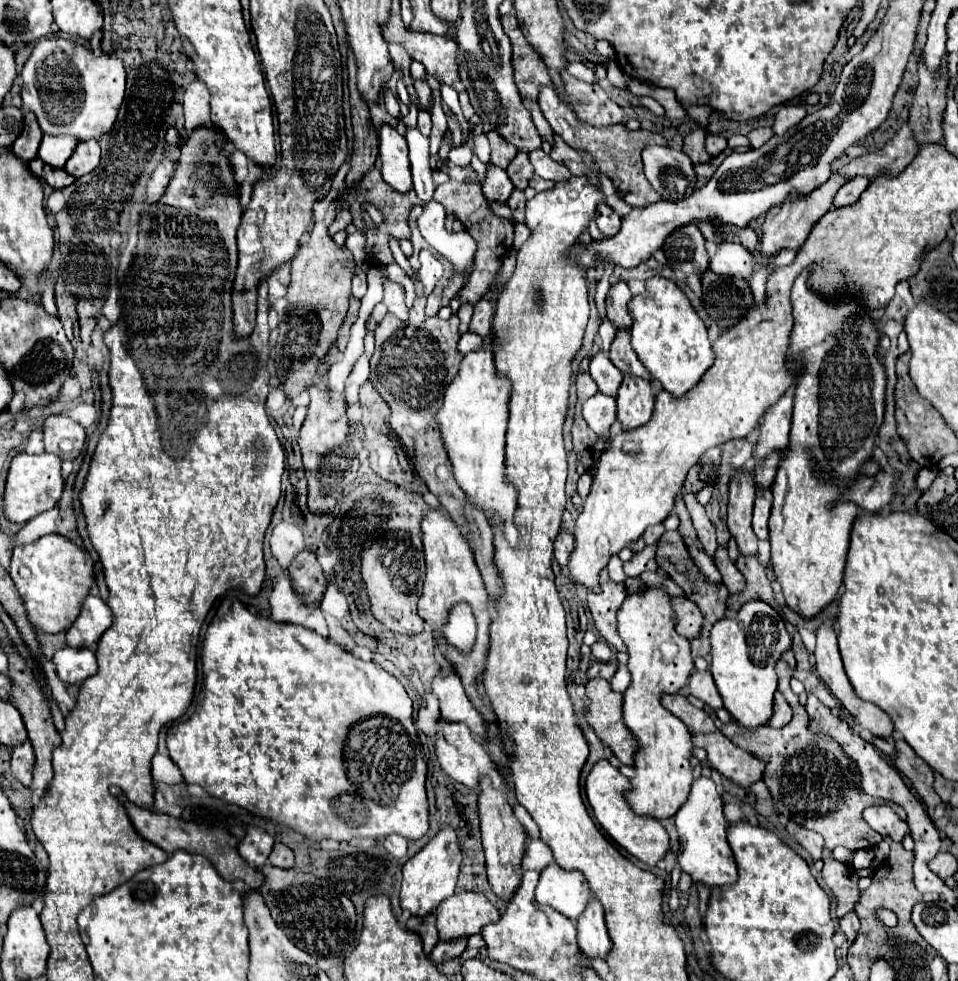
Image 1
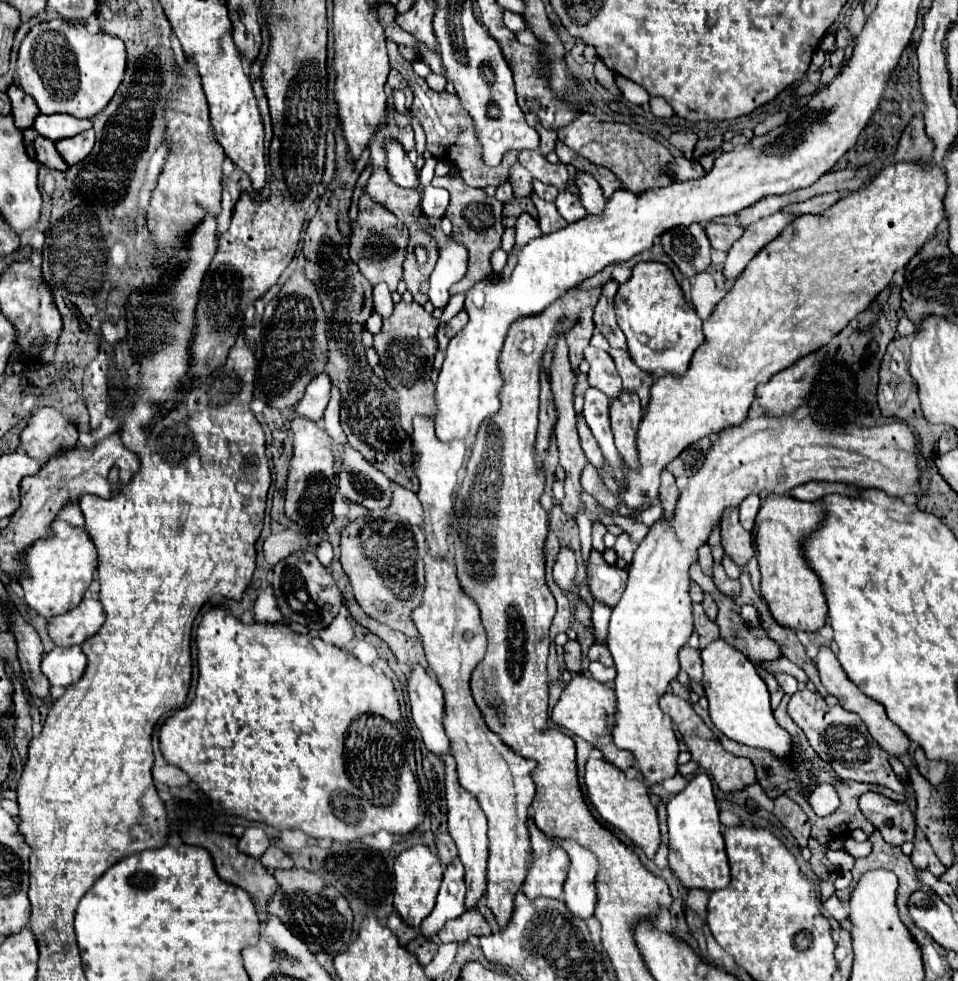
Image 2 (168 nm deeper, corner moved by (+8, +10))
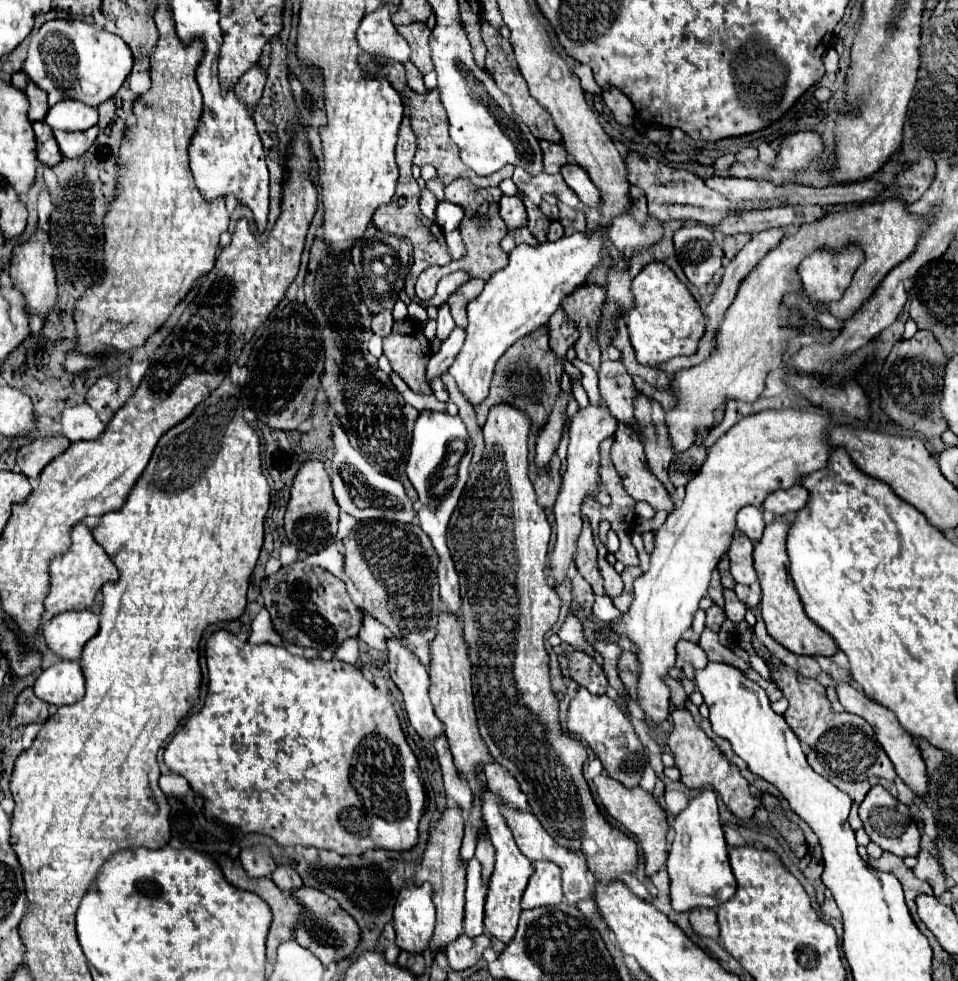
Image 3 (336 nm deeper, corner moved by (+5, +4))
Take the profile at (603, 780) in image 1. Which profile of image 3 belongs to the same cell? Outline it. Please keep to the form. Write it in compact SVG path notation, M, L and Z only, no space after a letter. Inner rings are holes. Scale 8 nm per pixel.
M608 775L594 777L594 785L598 789L598 797L600 797L604 809L608 811L608 815L614 817L620 825L624 825L632 835L638 837L638 841L642 845L642 851L644 851L644 857L646 857L646 875L656 873L666 863L666 855L668 855L668 851L666 851L668 825L666 825L664 809L644 789L640 789L640 787L628 789L620 781L616 781Z

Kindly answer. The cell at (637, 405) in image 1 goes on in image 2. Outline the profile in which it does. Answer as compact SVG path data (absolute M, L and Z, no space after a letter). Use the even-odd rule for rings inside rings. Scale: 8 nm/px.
M621 393L611 403L611 429L615 435L615 445L623 457L623 463L639 471L639 459L637 459L637 429L641 421L641 405L637 395L633 393Z

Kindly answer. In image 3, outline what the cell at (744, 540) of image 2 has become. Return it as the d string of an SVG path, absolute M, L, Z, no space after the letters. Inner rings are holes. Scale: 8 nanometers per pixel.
M736 531L732 545L728 549L730 573L736 583L750 585L750 583L758 581L758 575L754 571L754 563L752 563L752 549L754 549L752 541L742 531Z

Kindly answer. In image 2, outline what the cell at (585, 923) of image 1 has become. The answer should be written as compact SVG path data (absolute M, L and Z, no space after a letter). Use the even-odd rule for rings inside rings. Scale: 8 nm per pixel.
M553 839L569 855L569 873L563 885L563 901L569 911L579 919L589 919L595 911L597 893L595 893L595 875L597 875L597 859L595 855L573 843L563 839Z

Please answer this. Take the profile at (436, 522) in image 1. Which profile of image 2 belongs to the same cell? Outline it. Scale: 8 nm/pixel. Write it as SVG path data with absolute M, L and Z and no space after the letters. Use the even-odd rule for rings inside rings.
M433 555L425 557L425 593L423 593L423 605L419 609L413 611L413 621L415 627L421 633L423 639L423 649L429 661L431 671L437 675L439 685L443 689L443 699L445 699L445 715L443 715L443 727L449 735L449 741L453 743L453 751L451 755L457 761L457 775L459 775L459 783L461 787L465 787L467 791L471 791L483 813L487 815L487 825L489 825L489 869L487 869L487 907L491 909L491 913L495 915L499 927L505 927L513 915L513 903L515 903L515 895L519 893L529 863L531 863L531 847L529 847L529 831L527 831L527 809L535 797L535 785L531 779L531 771L533 771L533 763L519 757L517 753L513 753L501 739L499 735L495 735L493 731L489 731L489 727L485 725L471 689L469 689L469 679L471 679L471 671L477 667L479 659L485 655L487 649L487 635L485 629L481 625L479 619L479 607L477 603L463 593L459 579L455 575L455 563L453 559L437 559Z

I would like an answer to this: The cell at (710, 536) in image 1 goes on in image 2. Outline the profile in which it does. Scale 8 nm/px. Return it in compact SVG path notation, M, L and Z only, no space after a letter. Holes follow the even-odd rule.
M703 545L701 551L699 551L699 565L701 565L701 571L705 575L713 575L713 557L711 557L711 549L709 545Z

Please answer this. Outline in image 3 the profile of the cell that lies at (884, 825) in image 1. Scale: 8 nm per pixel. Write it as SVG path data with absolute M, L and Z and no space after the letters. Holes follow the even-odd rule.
M876 785L868 791L866 799L860 805L860 819L864 823L864 831L868 833L870 841L882 847L882 851L894 853L898 857L916 857L920 851L920 831L916 821L910 815L910 809L894 799L884 787Z

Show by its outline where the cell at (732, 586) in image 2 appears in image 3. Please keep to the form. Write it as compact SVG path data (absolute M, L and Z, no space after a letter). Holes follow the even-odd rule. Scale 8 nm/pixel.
M724 589L724 599L726 599L726 605L724 605L726 617L732 619L734 623L742 621L744 613L746 613L746 605L736 597L736 593L732 589Z

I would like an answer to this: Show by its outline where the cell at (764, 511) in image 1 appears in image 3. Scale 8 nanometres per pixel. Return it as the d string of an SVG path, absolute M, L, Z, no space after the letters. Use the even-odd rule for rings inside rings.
M750 505L750 507L740 509L740 513L737 514L736 527L744 531L752 542L757 542L762 537L765 526L760 507Z

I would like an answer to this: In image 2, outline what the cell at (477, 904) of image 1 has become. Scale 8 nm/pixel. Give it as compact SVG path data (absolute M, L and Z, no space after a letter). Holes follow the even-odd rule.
M469 909L463 915L459 915L457 919L447 921L443 925L443 929L439 931L441 943L463 945L471 935L475 935L475 937L491 935L491 929L489 929L487 921L483 919L483 915L477 909Z

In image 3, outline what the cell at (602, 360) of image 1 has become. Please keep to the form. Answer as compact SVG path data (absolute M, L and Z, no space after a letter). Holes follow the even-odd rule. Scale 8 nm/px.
M602 359L602 367L598 371L598 387L610 413L618 421L632 425L634 423L632 399L636 395L636 387L632 385L632 379L628 377L622 361Z

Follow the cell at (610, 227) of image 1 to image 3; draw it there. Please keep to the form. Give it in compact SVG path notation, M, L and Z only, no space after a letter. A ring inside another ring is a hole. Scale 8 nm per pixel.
M564 165L564 169L560 171L566 185L580 197L580 201L592 209L598 209L602 203L602 195L598 191L598 187L592 183L592 179L588 177L588 173L580 167L580 165Z

